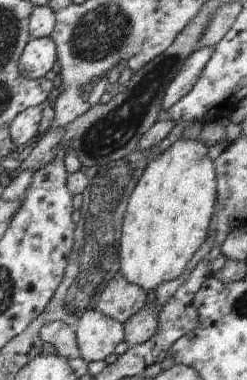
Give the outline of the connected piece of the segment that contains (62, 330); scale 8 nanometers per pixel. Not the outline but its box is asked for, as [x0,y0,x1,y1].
[38,320,79,359]

